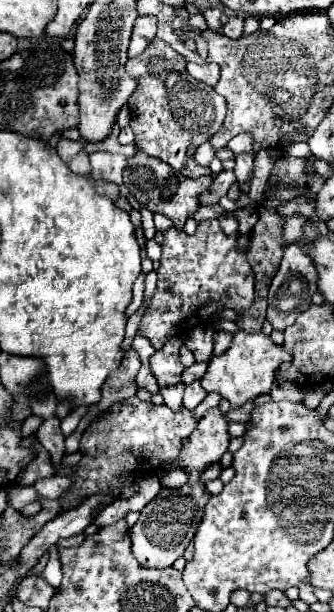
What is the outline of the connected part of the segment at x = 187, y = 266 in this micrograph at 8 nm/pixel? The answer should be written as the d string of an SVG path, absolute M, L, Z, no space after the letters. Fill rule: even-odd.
M216 218L198 222L194 234L186 234L174 226L164 232L158 288L140 324L142 334L154 350L160 350L172 336L204 324L220 308L232 308L236 312L250 308L254 302L254 272L236 240L238 236L224 234Z

